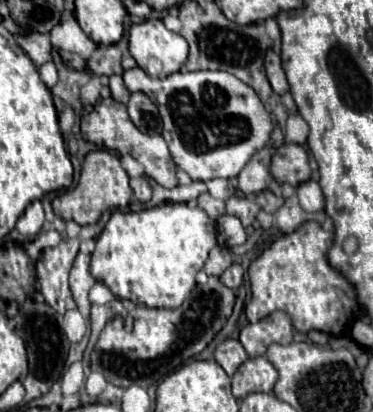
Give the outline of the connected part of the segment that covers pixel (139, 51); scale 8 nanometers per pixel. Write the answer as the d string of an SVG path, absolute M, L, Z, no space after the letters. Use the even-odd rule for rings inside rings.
M158 19L134 23L130 27L130 55L150 77L164 79L186 63L188 43L182 35L168 31Z

